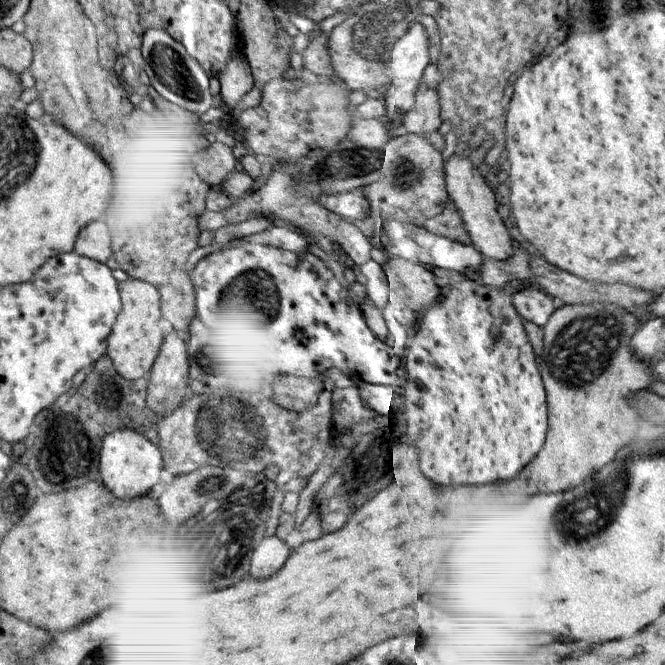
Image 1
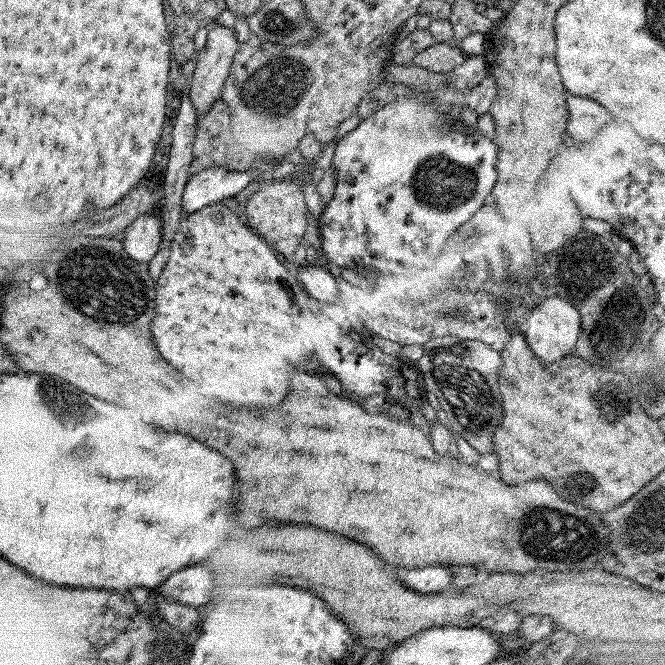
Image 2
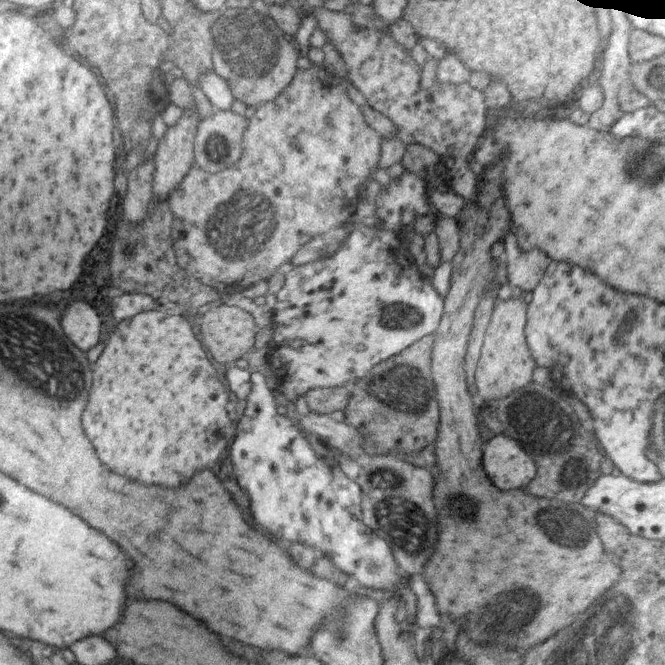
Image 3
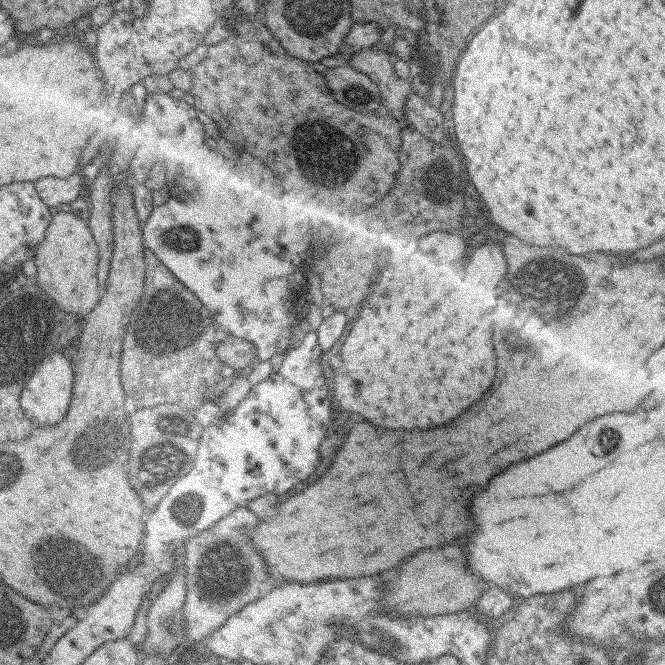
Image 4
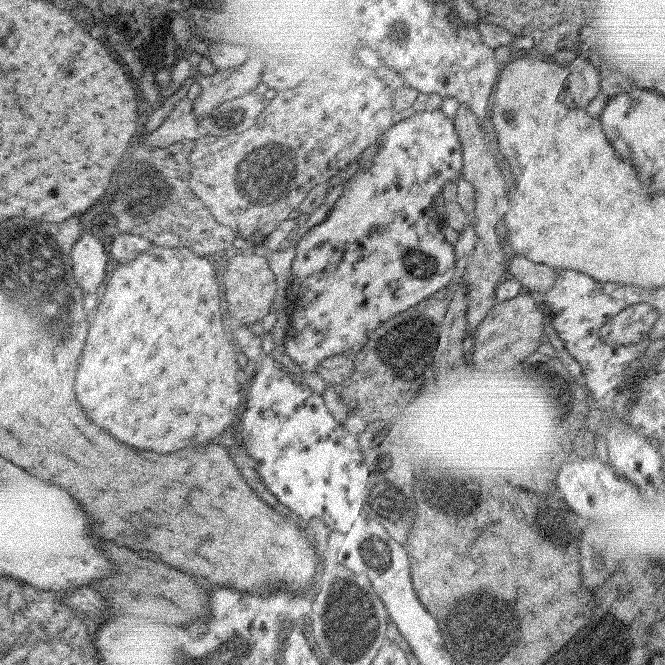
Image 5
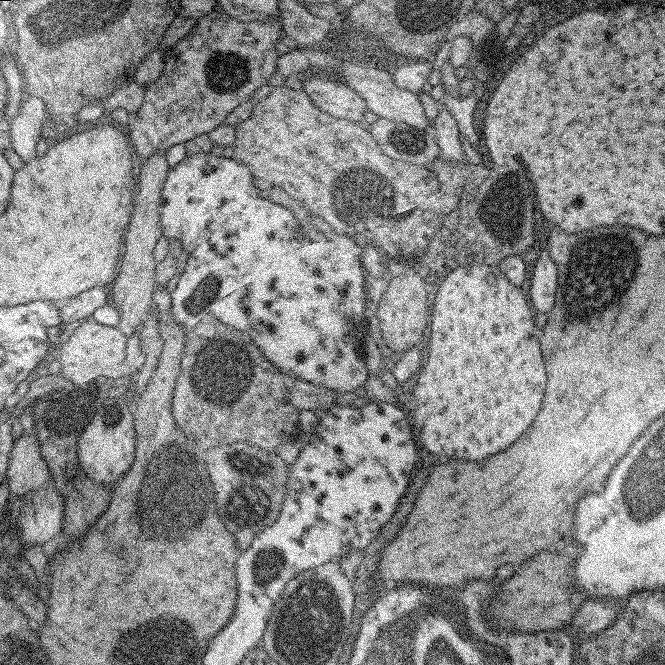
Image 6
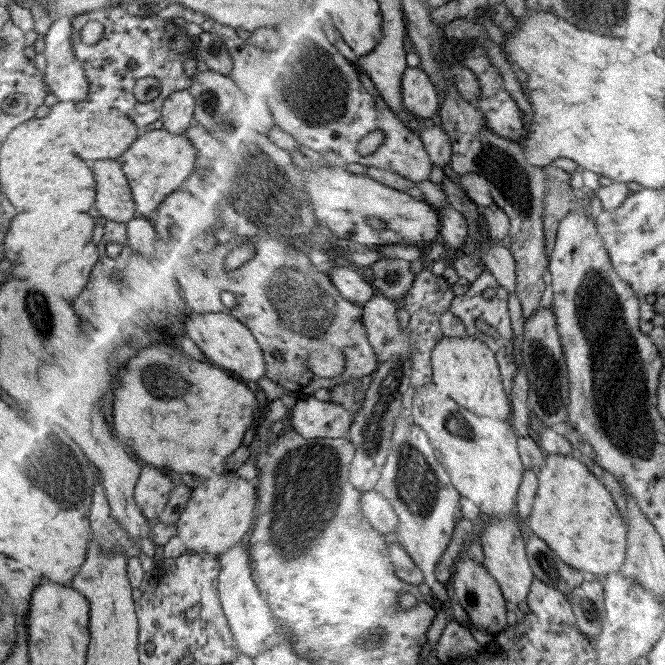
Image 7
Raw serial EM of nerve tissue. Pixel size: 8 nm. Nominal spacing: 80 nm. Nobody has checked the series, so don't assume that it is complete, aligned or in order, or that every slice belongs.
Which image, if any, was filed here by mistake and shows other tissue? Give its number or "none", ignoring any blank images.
7

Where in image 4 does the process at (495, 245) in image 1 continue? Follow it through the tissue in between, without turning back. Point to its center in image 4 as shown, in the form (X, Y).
(376, 64)

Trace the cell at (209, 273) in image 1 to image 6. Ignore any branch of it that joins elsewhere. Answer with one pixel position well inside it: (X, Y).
(301, 303)

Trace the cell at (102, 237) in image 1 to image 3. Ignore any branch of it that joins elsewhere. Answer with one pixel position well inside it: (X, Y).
(523, 271)

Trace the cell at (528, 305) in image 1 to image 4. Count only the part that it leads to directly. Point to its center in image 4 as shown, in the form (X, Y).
(483, 269)

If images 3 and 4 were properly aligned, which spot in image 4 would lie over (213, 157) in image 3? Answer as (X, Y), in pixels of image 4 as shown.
(353, 99)

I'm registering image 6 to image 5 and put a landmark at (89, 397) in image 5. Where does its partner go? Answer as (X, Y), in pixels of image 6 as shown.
(534, 398)

